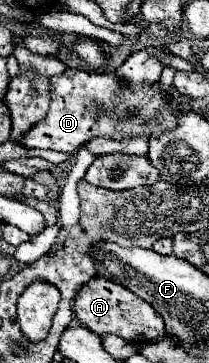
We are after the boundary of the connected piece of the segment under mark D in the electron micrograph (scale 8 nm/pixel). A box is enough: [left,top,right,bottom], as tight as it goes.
[18,69,180,151]

